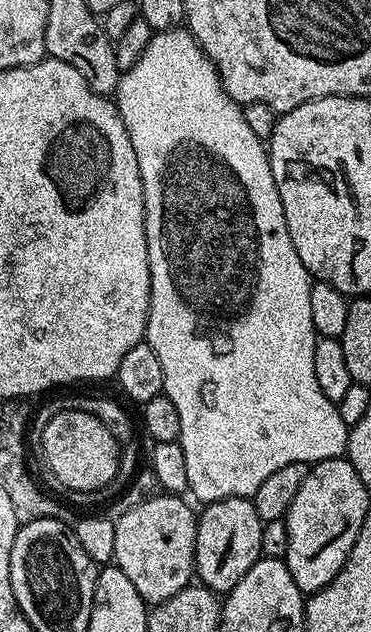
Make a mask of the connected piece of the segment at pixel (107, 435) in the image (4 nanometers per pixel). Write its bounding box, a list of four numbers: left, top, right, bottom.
[42,411,121,493]

